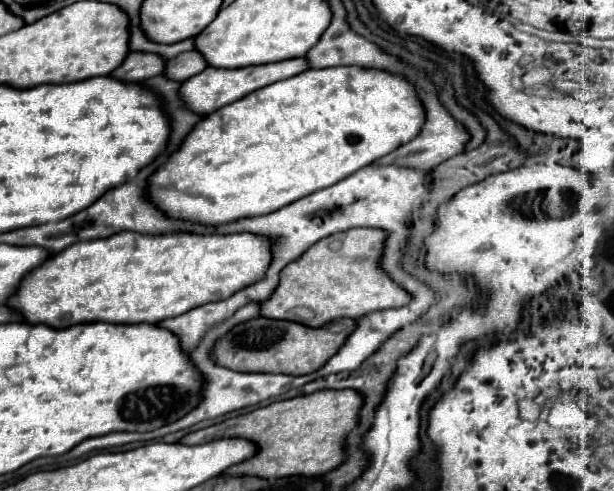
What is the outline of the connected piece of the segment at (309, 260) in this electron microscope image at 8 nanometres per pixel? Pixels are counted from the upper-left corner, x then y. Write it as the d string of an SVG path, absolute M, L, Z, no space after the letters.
M349 229L319 239L281 271L277 289L259 303L261 317L295 321L307 327L323 327L339 317L357 319L371 311L405 305L411 295L397 287L379 265L385 237L383 231Z

